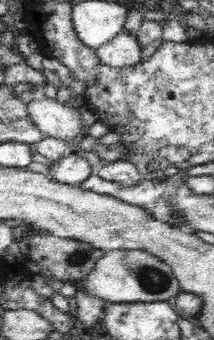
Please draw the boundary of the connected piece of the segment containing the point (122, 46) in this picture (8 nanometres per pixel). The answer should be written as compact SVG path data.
M125 30L96 51L102 63L116 68L132 67L142 58L142 46L138 40L138 33Z

